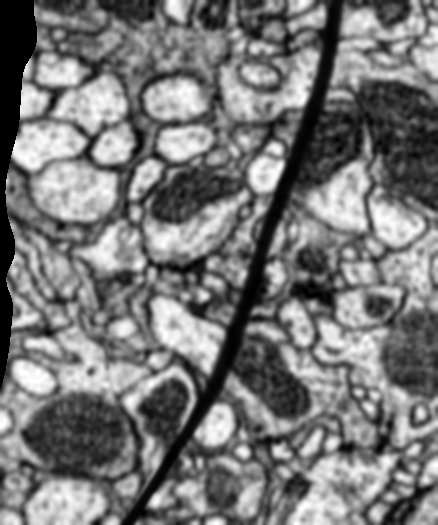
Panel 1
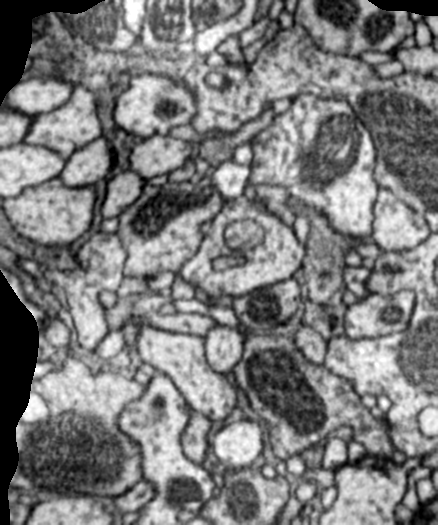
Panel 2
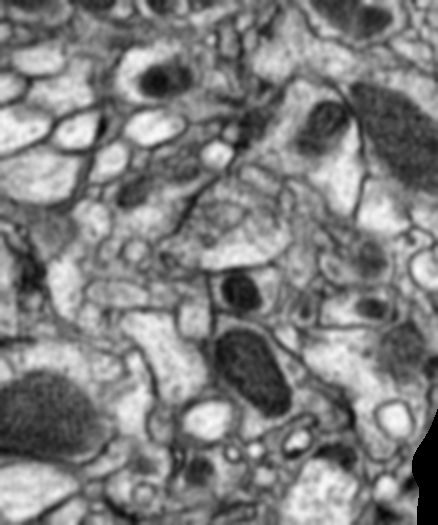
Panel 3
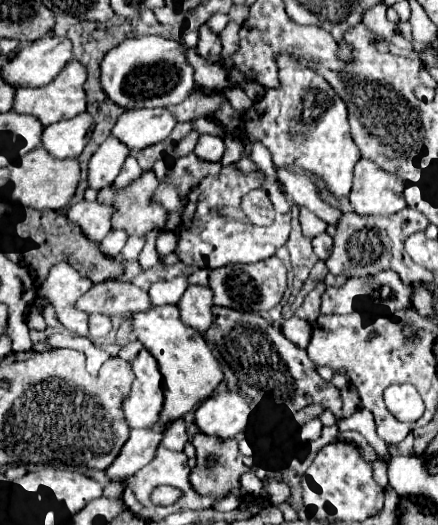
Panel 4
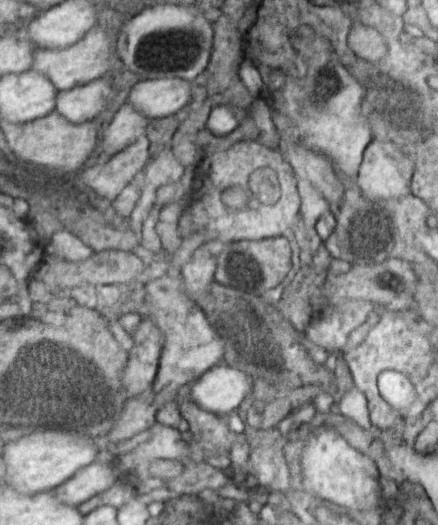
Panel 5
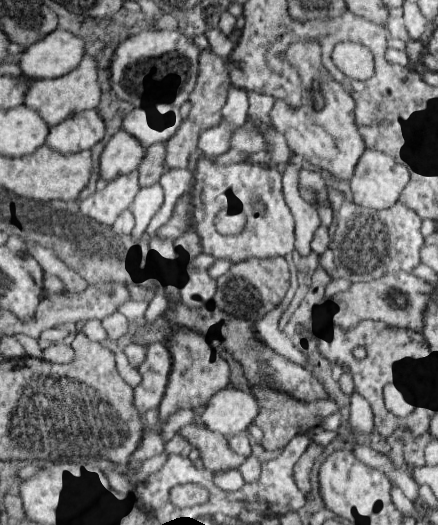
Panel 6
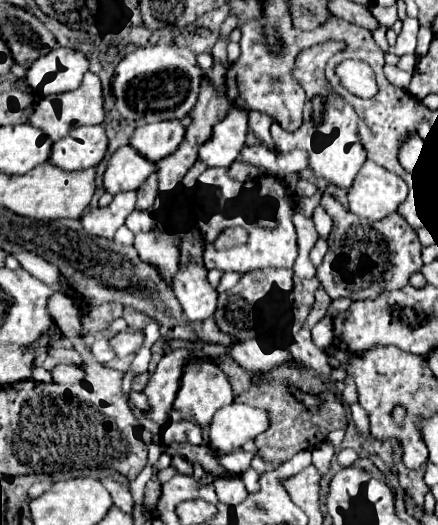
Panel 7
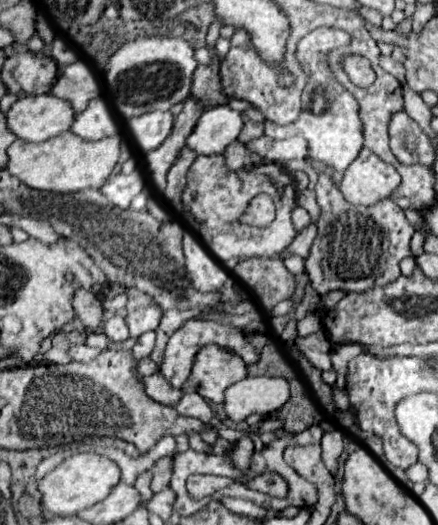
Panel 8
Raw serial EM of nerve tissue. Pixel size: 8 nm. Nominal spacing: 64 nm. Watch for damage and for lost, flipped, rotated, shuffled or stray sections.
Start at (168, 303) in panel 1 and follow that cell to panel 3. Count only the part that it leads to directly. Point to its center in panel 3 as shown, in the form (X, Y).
(181, 373)

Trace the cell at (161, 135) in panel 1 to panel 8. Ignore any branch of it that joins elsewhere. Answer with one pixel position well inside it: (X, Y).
(145, 133)

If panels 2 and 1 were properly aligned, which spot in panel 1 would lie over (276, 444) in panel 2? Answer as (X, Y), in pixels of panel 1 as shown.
(254, 426)

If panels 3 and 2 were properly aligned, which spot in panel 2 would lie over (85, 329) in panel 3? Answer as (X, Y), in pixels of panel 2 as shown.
(114, 360)

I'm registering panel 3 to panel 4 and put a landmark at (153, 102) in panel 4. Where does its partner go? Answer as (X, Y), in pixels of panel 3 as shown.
(168, 102)

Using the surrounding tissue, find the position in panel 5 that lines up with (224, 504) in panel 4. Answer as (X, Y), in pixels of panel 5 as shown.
(212, 480)

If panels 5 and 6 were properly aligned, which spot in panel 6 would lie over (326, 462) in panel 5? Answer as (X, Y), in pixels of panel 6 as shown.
(337, 479)

